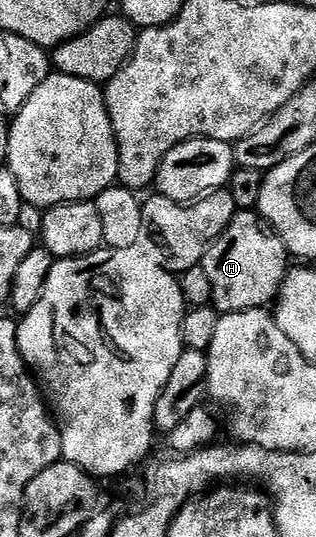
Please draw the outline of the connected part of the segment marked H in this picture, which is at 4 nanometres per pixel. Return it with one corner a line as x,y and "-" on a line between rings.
235,213
230,227
210,243
202,258
200,270
206,273
206,282
210,285
209,301
219,315
269,307
277,299
278,290
287,276
288,251
285,244
269,229
261,230
258,222
257,213

